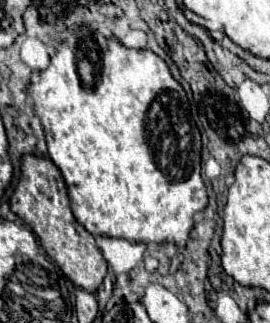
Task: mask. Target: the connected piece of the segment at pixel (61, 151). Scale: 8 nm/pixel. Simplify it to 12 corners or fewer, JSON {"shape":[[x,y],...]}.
{"shape":[[78,27],[30,85],[88,233],[186,245],[200,131],[146,49]]}

